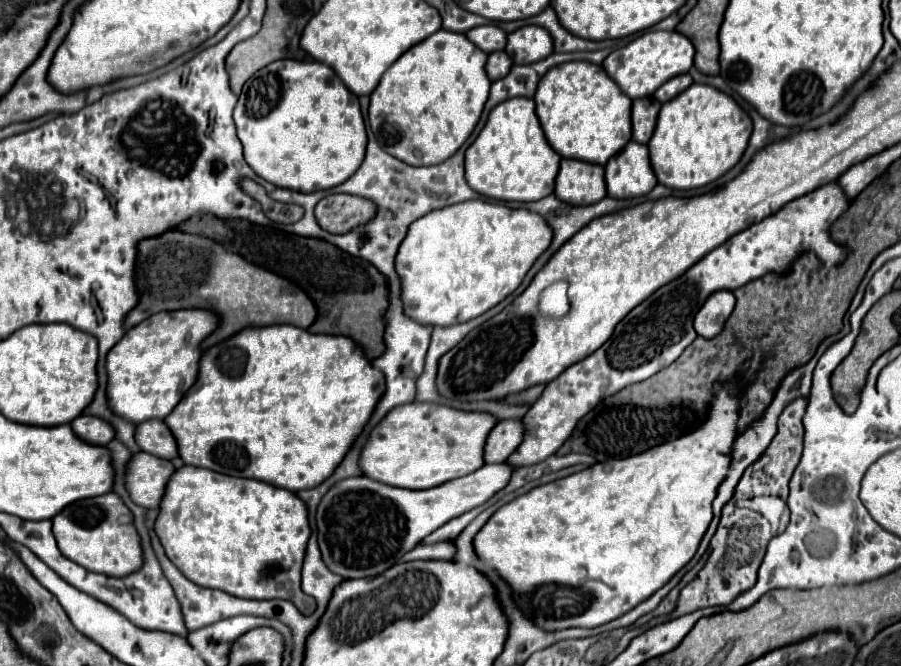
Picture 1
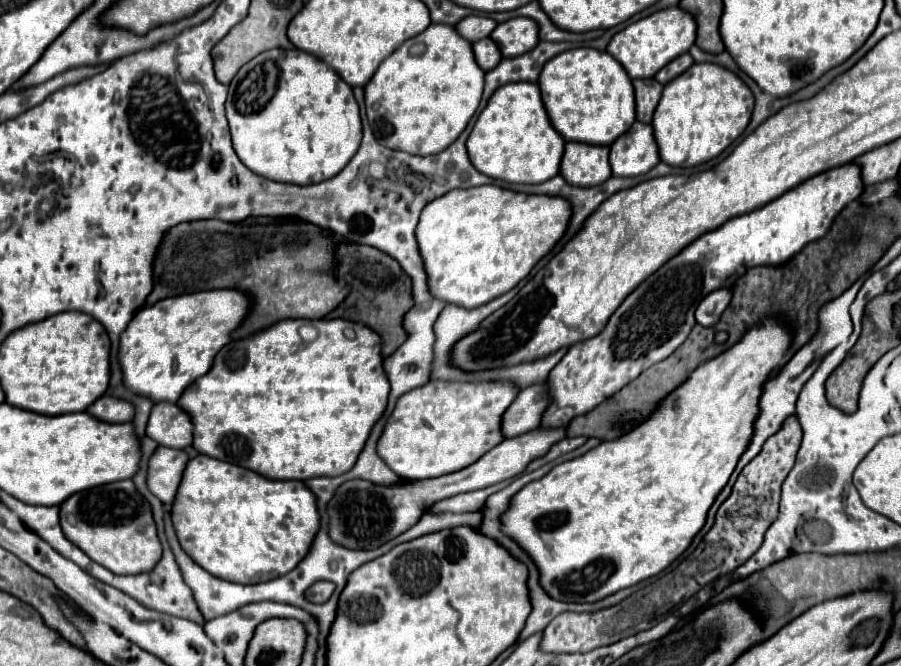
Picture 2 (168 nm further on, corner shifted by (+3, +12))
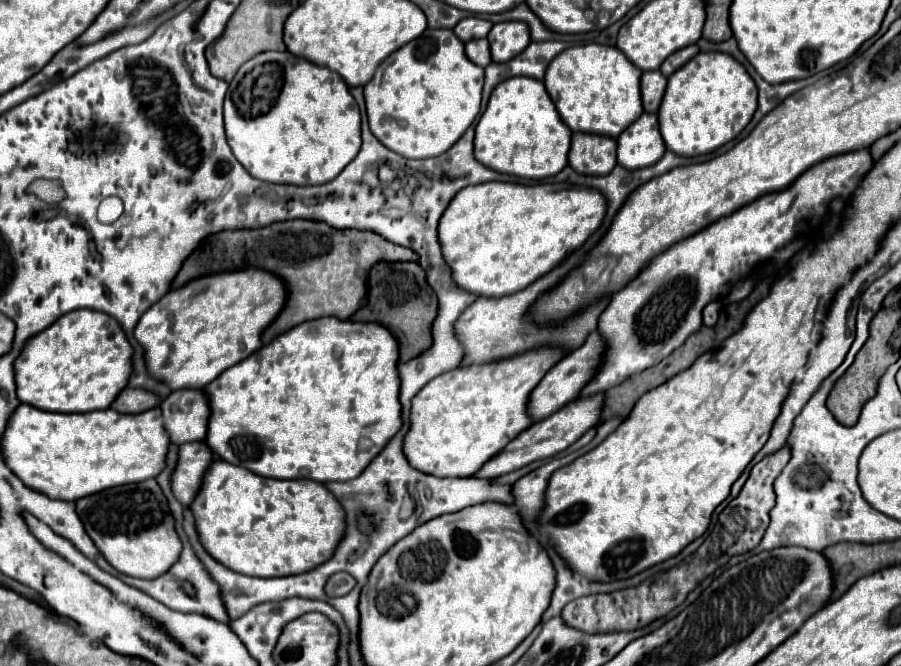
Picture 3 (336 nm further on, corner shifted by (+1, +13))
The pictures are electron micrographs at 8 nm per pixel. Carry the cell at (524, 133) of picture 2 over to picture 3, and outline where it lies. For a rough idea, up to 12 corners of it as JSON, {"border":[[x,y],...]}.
{"border":[[497,84],[475,158],[541,180],[567,166],[571,128],[545,84]]}

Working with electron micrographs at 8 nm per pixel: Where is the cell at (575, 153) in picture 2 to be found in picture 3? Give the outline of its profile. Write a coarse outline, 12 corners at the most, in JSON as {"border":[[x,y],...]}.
{"border":[[575,132],[569,166],[581,174],[615,168],[615,138]]}

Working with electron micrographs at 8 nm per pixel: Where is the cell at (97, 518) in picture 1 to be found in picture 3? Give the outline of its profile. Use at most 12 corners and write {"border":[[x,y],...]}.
{"border":[[155,480],[77,500],[107,562],[157,578],[183,544]]}

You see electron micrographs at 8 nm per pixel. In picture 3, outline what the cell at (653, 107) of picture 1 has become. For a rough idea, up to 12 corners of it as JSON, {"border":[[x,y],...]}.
{"border":[[659,70],[643,72],[645,112],[657,112],[667,78]]}

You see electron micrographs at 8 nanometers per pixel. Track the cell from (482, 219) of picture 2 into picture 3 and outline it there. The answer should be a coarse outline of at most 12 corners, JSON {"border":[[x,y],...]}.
{"border":[[575,184],[463,188],[439,222],[455,282],[505,296],[601,226]]}

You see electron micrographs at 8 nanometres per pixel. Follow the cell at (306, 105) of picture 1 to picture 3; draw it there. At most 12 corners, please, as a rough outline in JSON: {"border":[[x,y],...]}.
{"border":[[263,52],[225,96],[233,156],[271,184],[325,184],[361,114],[333,70]]}

